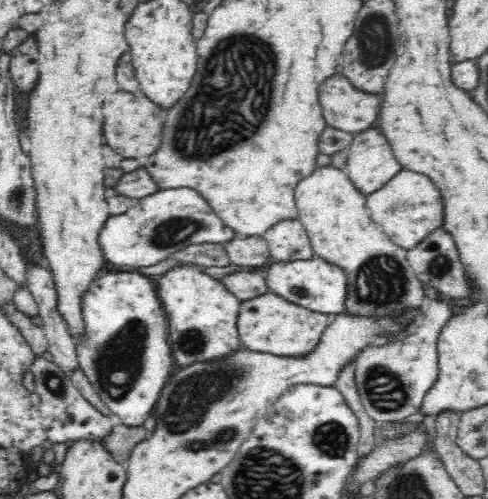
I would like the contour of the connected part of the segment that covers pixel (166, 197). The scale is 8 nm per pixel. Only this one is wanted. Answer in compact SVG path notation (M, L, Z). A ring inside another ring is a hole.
M191 187L160 188L159 191L137 199L134 203L137 204L128 208L126 212L108 216L97 235L97 241L101 245L105 261L110 261L112 265L118 265L121 268L148 267L148 265L153 265L172 257L174 252L180 251L187 245L204 242L224 244L238 236L232 228L228 227L217 216L216 212L212 211L203 196Z

